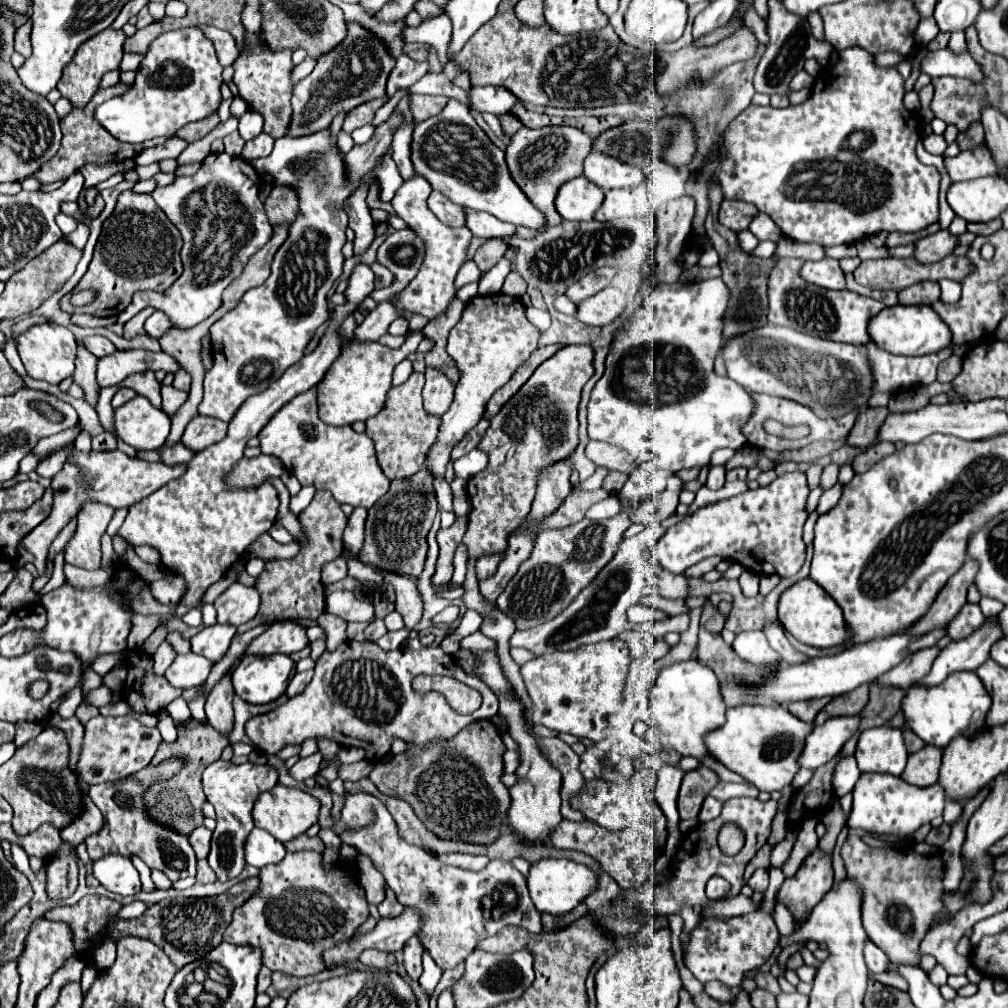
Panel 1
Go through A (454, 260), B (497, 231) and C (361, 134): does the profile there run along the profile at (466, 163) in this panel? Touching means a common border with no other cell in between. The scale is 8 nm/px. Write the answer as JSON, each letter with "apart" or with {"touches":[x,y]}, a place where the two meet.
{"A":{"touches":[426,179]},"B":{"touches":[492,215]},"C":"apart"}

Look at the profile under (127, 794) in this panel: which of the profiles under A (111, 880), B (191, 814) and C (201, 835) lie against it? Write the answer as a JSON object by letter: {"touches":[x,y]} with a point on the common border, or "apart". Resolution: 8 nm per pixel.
{"A":{"touches":[113,854]},"B":{"touches":[159,781]},"C":{"touches":[191,848]}}

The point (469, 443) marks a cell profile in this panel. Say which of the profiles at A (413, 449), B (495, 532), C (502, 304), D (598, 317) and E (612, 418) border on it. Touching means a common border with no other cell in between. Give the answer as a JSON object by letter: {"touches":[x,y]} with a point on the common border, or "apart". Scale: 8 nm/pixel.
{"A":"apart","B":{"touches":[483,434]},"C":{"touches":[463,437]},"D":"apart","E":"apart"}

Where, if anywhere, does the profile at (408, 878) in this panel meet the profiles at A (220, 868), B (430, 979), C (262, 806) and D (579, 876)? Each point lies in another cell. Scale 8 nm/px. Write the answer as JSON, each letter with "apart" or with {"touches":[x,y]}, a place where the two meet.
{"A":{"touches":[275,770]},"B":{"touches":[433,960]},"C":{"touches":[307,792]},"D":{"touches":[527,887]}}

